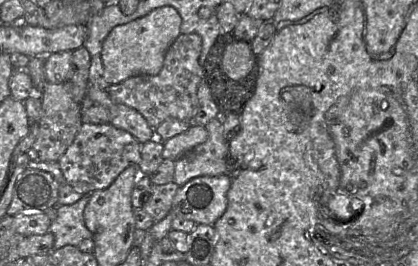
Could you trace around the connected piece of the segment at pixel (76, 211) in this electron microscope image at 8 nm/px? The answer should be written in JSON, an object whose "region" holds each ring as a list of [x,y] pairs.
{"region":[[[84,195],[72,205],[57,206],[56,218],[49,227],[49,232],[54,235],[54,250],[66,245],[78,247],[84,239],[93,239],[84,221],[84,210],[88,201],[89,195]]]}

